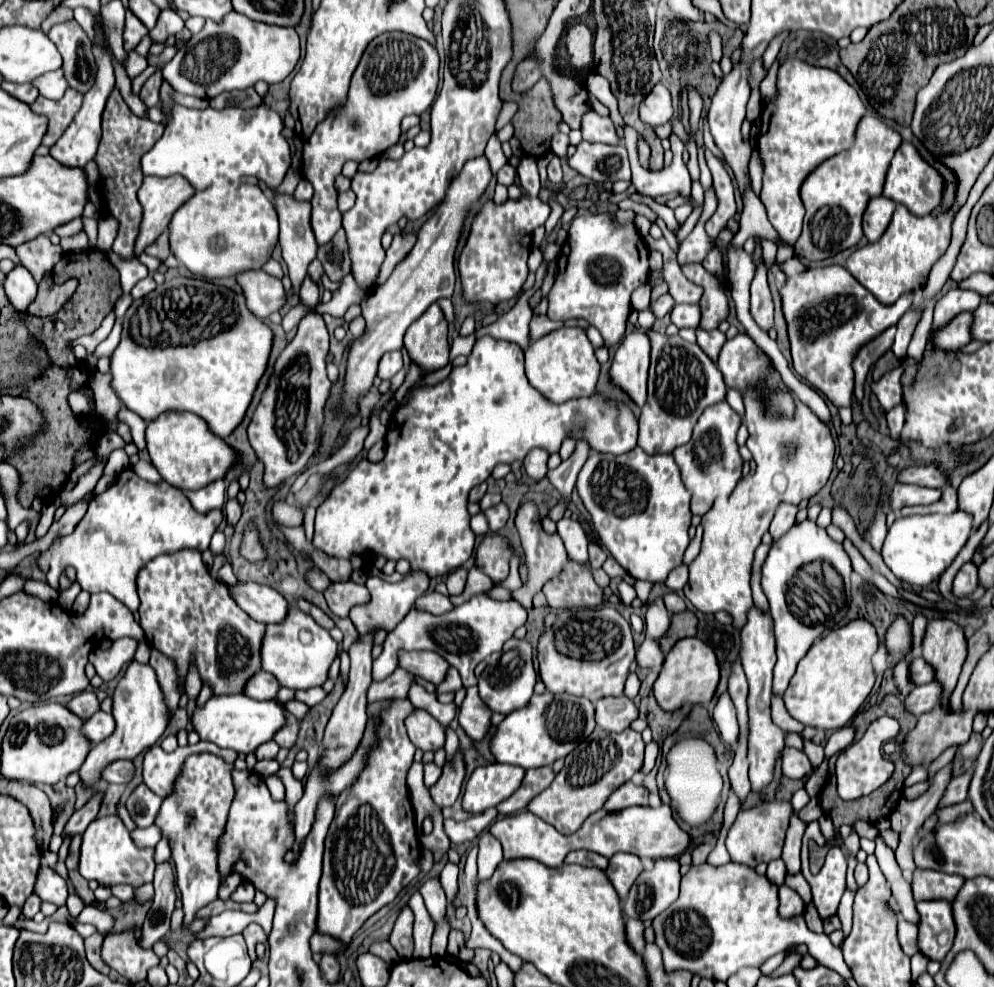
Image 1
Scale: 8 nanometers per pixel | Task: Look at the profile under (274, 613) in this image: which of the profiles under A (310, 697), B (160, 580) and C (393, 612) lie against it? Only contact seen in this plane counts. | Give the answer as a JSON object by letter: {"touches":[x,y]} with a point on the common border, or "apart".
{"A":"apart","B":{"touches":[244,609]},"C":"apart"}

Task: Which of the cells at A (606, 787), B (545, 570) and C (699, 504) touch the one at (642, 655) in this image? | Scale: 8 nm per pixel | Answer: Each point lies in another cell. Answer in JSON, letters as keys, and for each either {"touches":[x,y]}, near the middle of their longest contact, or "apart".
{"A":"apart","B":"apart","C":"apart"}

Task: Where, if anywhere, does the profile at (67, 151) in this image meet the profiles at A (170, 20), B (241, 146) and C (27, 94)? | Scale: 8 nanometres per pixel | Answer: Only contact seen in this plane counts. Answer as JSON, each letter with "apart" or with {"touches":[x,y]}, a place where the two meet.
{"A":"apart","B":"apart","C":"apart"}

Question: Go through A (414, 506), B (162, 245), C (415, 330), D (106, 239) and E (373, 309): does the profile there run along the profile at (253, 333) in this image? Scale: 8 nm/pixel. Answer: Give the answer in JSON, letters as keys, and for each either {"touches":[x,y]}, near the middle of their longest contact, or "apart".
{"A":"apart","B":"apart","C":"apart","D":"apart","E":"apart"}

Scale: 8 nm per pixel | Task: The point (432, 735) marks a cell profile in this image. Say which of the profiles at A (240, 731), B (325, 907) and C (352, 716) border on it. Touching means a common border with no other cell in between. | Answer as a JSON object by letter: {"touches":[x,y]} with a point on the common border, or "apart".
{"A":"apart","B":{"touches":[406,730]},"C":"apart"}

